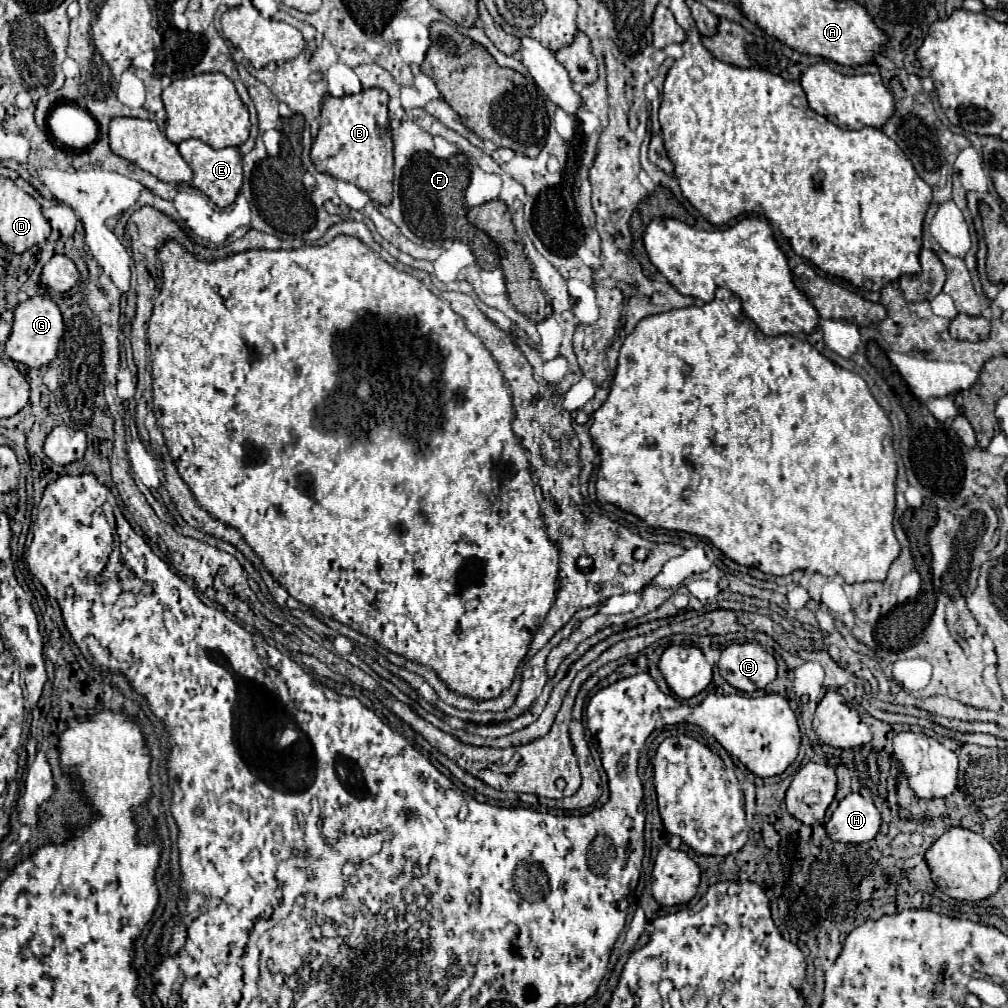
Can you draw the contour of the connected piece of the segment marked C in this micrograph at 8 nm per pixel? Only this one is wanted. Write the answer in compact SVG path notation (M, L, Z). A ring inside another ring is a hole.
M758 642L732 644L722 652L718 670L736 690L754 692L776 678L776 660Z

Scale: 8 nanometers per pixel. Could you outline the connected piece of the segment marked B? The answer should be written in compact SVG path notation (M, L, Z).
M368 88L360 94L328 98L324 102L320 130L310 150L310 158L316 170L352 182L374 202L388 206L392 202L392 150L394 142L388 120L388 94L382 88Z

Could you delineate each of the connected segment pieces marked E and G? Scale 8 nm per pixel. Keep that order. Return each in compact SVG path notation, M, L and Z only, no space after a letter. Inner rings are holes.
M184 140L180 146L178 146L182 158L192 166L194 170L194 180L192 184L204 192L218 208L226 208L230 206L238 192L240 192L240 186L242 186L242 156L238 154L236 148L222 148L222 150L214 150L210 148L208 144L204 144L202 140Z
M48 296L28 298L26 302L20 302L14 308L14 326L12 326L12 334L6 342L6 356L10 360L26 364L30 368L46 366L56 358L62 332L64 332L64 322L62 322L58 304L52 302Z

